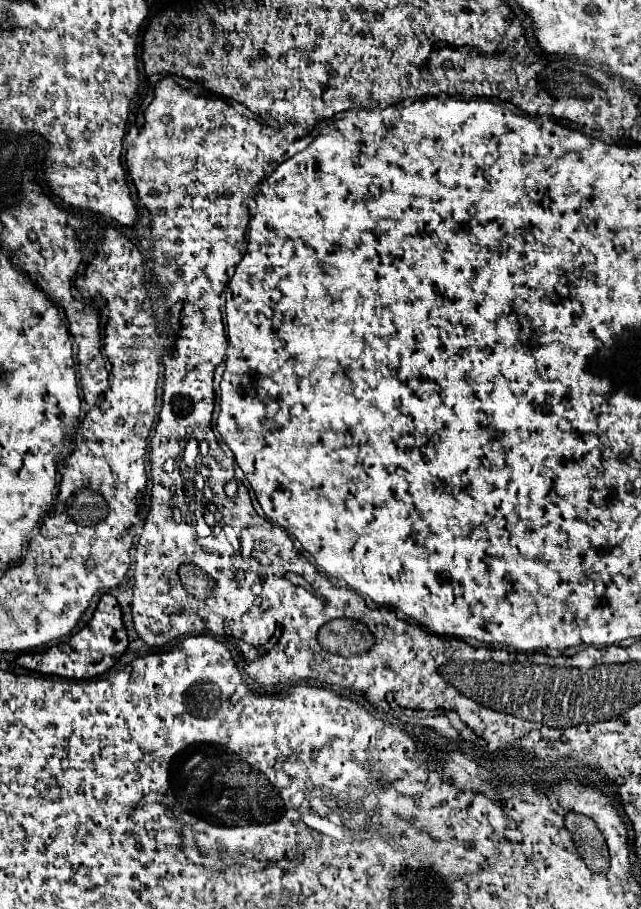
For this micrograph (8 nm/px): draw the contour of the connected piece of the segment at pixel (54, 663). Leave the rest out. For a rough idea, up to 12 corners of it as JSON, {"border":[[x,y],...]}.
{"border":[[102,595],[94,617],[42,653],[40,673],[88,679],[128,647],[120,605]]}

